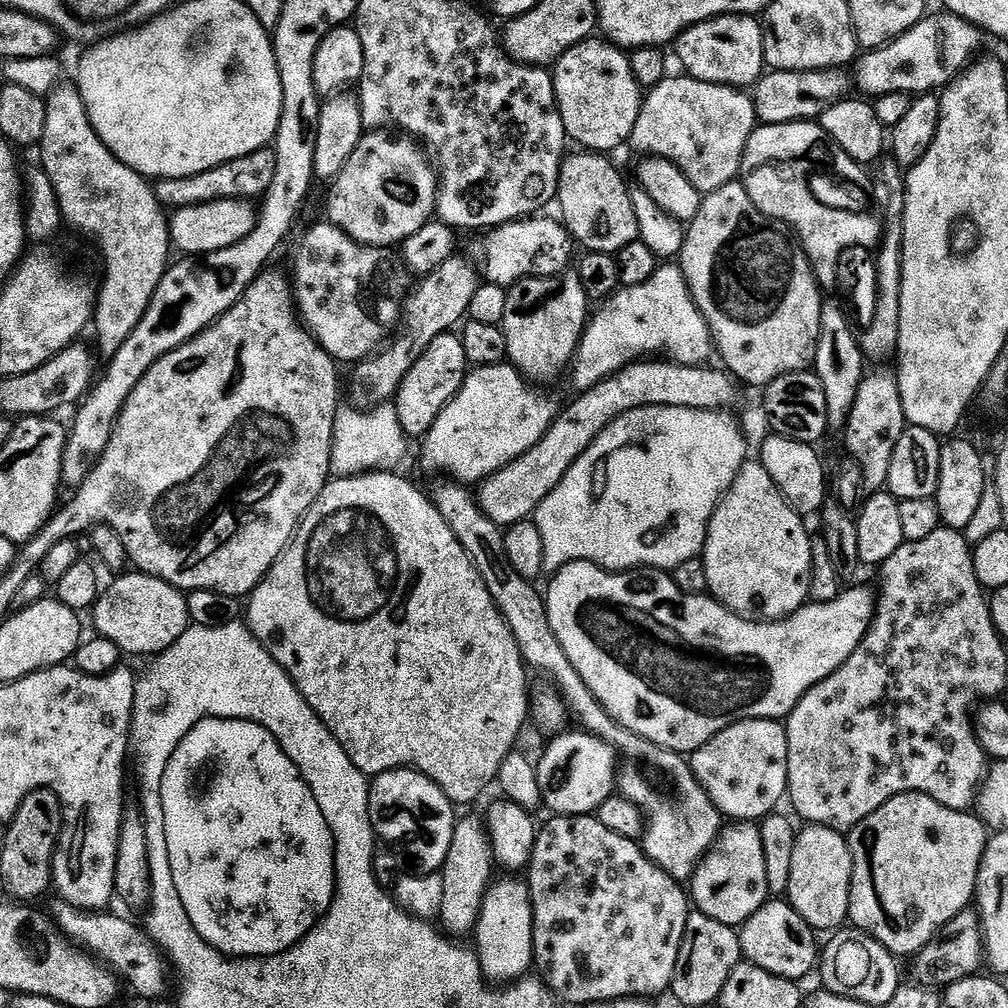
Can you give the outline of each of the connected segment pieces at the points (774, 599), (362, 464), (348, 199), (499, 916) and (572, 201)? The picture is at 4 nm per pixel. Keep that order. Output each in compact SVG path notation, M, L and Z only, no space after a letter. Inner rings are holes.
M745 459L727 487L728 493L719 497L712 517L708 519L708 533L704 538L702 559L706 568L708 592L725 608L745 618L779 620L789 616L791 612L803 608L809 599L809 581L805 577L812 570L812 540L804 529L805 521L799 512L788 505L774 478L770 478L759 459Z
M391 403L378 404L367 410L351 407L340 406L336 409L331 475L347 478L365 474L384 474L387 468L398 467L408 452L410 440L400 429L395 407Z
M388 130L365 131L358 146L345 162L343 171L337 179L331 181L332 193L328 196L327 219L359 244L373 244L375 248L399 245L408 240L410 234L422 230L422 226L430 223L436 212L436 198L440 191L437 173L428 169L420 153L421 145L411 135L384 131Z
M512 880L506 884L493 883L484 893L484 901L480 907L480 919L476 921L475 955L480 962L480 971L485 981L497 980L497 985L508 986L529 975L533 967L532 959L532 900L528 897L527 883Z
M587 150L579 154L581 156L569 155L560 166L559 219L573 241L579 247L581 244L581 249L615 254L640 239L632 192L623 174L608 161L611 159L607 155Z

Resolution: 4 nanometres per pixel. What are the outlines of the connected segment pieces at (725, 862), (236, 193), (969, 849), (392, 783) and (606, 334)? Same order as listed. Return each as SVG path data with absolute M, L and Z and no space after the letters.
M756 822L729 823L700 857L690 876L690 900L695 911L723 924L739 926L766 903L769 895L760 827Z
M271 147L259 148L242 158L234 158L225 164L214 166L202 174L194 174L186 178L166 178L156 180L154 191L157 200L165 209L189 208L195 204L208 204L211 200L239 200L241 198L263 197L270 182L274 182L276 169L276 153Z
M907 792L901 796L890 798L890 802L886 802L878 810L874 810L874 814L870 814L870 818L858 822L858 826L854 826L852 831L847 833L846 839L852 851L851 919L853 921L855 919L861 919L860 924L858 924L859 931L867 932L869 936L874 937L893 956L897 958L903 958L903 956L912 958L925 945L929 944L937 933L947 929L958 913L965 911L973 903L976 895L976 879L980 873L980 863L984 861L984 850L990 839L990 832L979 815L973 814L971 811L965 810L959 812L958 810L947 808L938 802L934 802L934 798L930 798L929 796L922 796L918 792Z
M395 768L392 772L381 772L371 781L368 790L368 817L372 823L373 833L380 836L386 843L392 844L392 848L408 860L408 864L420 874L440 872L446 862L446 854L450 854L450 842L454 838L454 830L458 823L457 809L454 807L447 794L431 780L429 776L423 776L415 768Z
M661 263L656 269L654 278L650 278L650 282L642 282L642 286L633 288L620 288L613 296L603 301L601 308L604 309L597 316L595 313L589 319L584 335L580 338L578 364L580 360L580 372L584 376L603 378L620 371L625 364L629 363L628 351L631 350L632 344L648 344L649 350L652 351L649 353L652 354L664 354L664 351L668 351L667 355L673 361L693 366L703 365L707 361L704 359L710 354L713 355L714 345L708 324L705 323L704 316L697 311L696 304L688 293L688 284L685 283L684 276L675 263Z

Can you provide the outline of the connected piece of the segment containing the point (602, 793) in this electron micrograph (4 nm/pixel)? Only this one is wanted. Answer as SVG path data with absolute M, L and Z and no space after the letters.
M587 730L565 731L544 752L536 764L543 807L557 816L587 816L595 813L618 788L618 753L612 745Z

